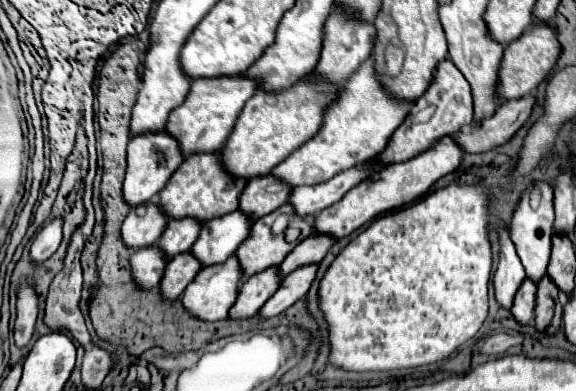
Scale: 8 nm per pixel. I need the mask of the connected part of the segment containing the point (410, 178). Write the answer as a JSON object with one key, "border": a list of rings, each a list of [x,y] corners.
{"border":[[[441,136],[431,148],[427,148],[427,152],[419,152],[417,156],[413,156],[405,162],[399,162],[399,164],[389,164],[375,176],[371,176],[365,182],[351,188],[337,204],[333,204],[317,214],[313,228],[317,232],[327,232],[335,238],[343,238],[343,236],[351,234],[353,230],[357,230],[359,226],[371,222],[379,214],[401,208],[401,206],[413,202],[415,198],[423,196],[429,190],[429,186],[435,184],[441,176],[455,172],[457,166],[461,164],[461,160],[463,160],[463,150],[455,142],[455,138]]]}

